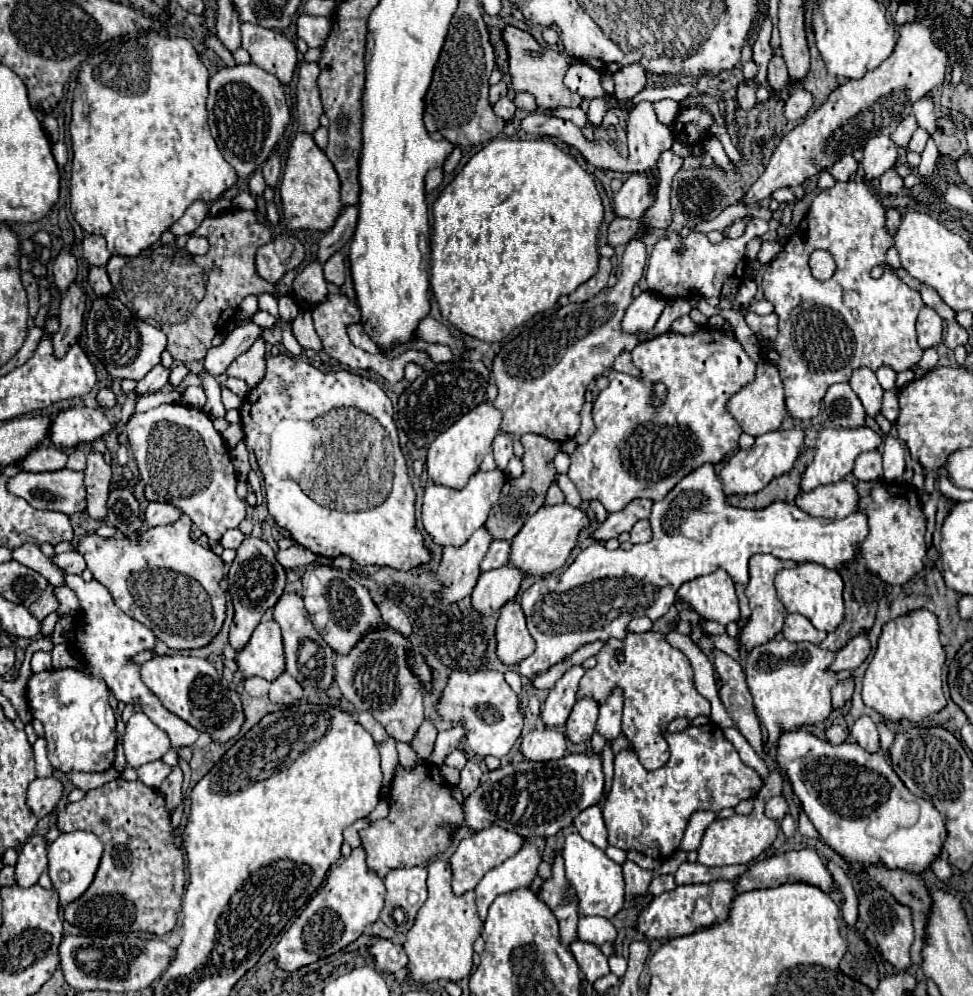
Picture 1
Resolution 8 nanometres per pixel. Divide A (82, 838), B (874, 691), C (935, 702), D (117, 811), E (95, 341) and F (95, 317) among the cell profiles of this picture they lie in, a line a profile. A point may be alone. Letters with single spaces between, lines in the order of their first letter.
A
B C
D
E F

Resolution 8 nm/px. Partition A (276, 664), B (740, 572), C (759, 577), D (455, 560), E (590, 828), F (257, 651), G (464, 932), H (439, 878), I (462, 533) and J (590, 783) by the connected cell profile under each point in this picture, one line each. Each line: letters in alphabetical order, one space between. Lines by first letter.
A F
B
C
D
E
G H
I
J

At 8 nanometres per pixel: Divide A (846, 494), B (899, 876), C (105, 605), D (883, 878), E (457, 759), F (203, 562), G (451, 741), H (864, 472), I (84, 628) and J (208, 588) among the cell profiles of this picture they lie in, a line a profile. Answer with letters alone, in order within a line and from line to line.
A
B D
C I
E
F J
G
H

